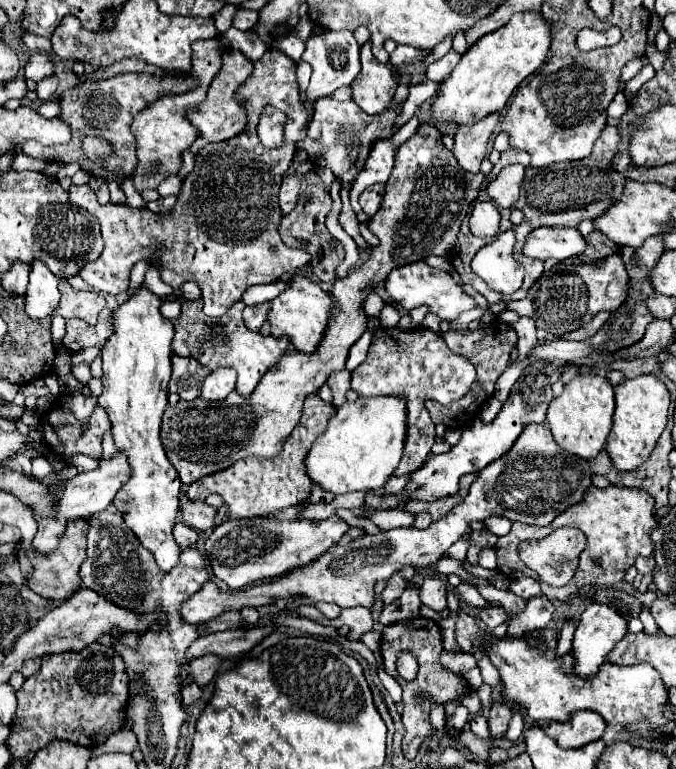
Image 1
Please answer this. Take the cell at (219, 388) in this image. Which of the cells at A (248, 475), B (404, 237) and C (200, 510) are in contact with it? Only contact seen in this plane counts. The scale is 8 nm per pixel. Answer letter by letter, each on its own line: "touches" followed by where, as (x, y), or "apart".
A: apart
B: touches (217, 400)
C: apart

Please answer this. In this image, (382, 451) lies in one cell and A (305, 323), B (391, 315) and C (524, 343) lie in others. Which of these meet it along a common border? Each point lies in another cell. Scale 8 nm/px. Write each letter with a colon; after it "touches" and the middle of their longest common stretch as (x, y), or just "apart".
A: apart
B: apart
C: apart

